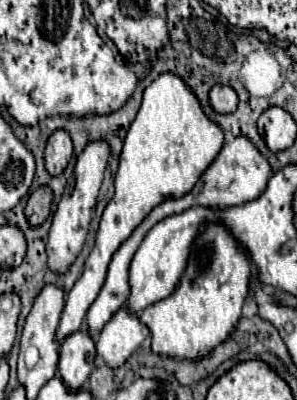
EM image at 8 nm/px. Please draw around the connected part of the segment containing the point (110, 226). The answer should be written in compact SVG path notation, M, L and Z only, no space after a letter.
M160 74L144 90L142 106L128 130L120 154L120 166L114 176L116 194L104 208L96 244L84 264L84 272L66 298L56 332L58 342L80 330L90 304L96 300L104 284L110 258L118 246L132 234L132 230L150 214L154 206L164 202L168 196L182 198L188 194L188 190L192 190L192 186L198 182L200 174L204 174L204 170L214 162L222 144L222 128L206 118L196 96L178 76Z

